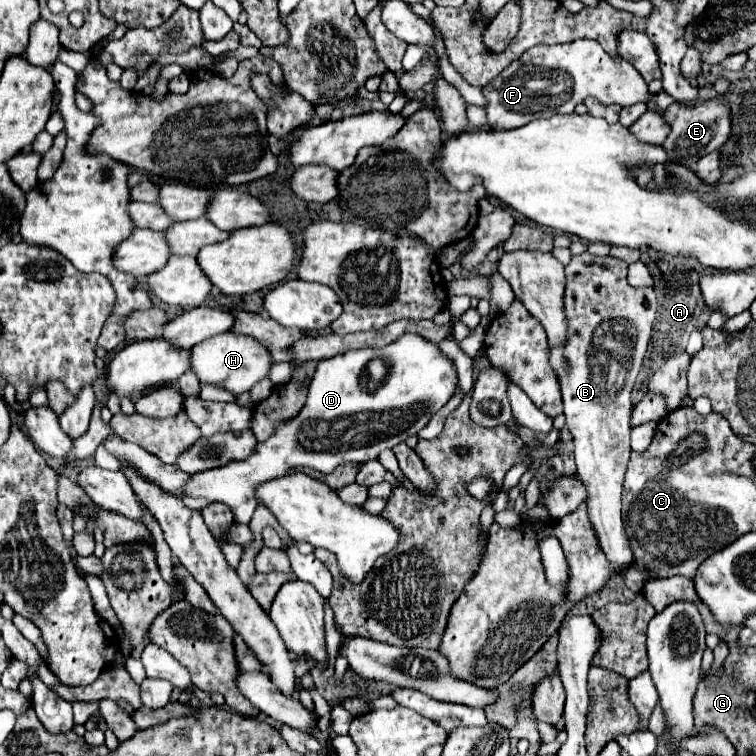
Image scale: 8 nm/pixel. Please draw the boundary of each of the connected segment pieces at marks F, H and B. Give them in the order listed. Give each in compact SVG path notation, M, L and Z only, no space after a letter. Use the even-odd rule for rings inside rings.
M578 39L564 45L536 45L528 49L520 59L512 61L492 83L482 89L488 99L486 115L492 129L516 129L528 125L536 117L552 117L556 113L574 113L578 103L586 97L596 97L604 105L634 105L656 103L658 111L664 111L672 97L668 93L650 95L642 75L622 57L610 57L596 41Z
M222 333L202 341L192 349L192 369L200 379L200 383L220 385L234 395L250 391L258 381L266 379L270 375L272 363L274 361L268 349L264 349L264 345L260 345L254 337L248 337L248 335Z
M590 253L574 255L566 265L566 293L564 305L568 315L568 343L564 347L550 349L550 365L558 375L564 399L564 417L566 427L574 437L574 457L578 465L578 477L588 489L588 515L596 529L602 551L612 563L632 565L634 553L628 545L622 513L620 513L620 495L626 475L626 465L630 459L630 415L632 401L630 393L636 383L638 371L646 347L650 343L652 325L656 319L656 293L652 287L630 287L626 281L628 265L616 257L596 257Z

